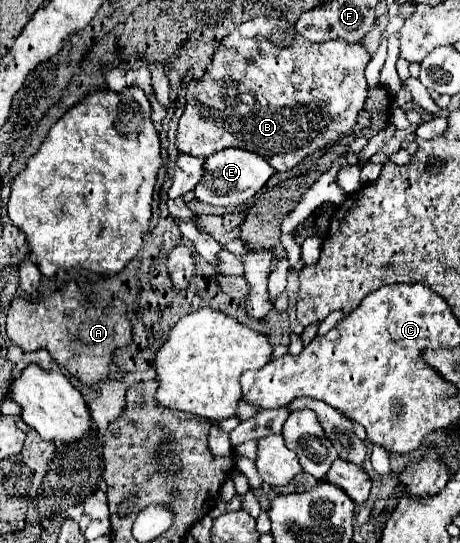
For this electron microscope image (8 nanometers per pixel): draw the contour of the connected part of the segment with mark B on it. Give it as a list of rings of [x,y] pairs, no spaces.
[[[298,34],[298,42],[292,40],[290,44],[292,44],[292,46],[288,46],[290,58],[282,62],[284,66],[290,66],[290,70],[286,70],[286,74],[284,74],[284,76],[288,76],[288,78],[286,78],[288,82],[282,82],[282,84],[278,82],[276,86],[264,84],[266,90],[268,90],[266,94],[258,94],[258,92],[250,92],[250,90],[244,92],[244,86],[242,86],[244,82],[238,80],[238,76],[236,76],[234,70],[212,70],[212,64],[210,64],[210,70],[206,70],[206,74],[204,74],[200,80],[192,80],[192,82],[188,84],[188,92],[186,92],[186,108],[184,108],[184,114],[182,114],[180,124],[178,124],[176,148],[178,148],[180,152],[184,152],[184,154],[204,156],[204,158],[210,156],[210,154],[214,154],[214,152],[218,152],[218,150],[224,150],[224,148],[244,148],[244,150],[250,150],[250,152],[260,154],[274,170],[286,172],[286,170],[292,170],[292,168],[294,168],[300,160],[304,160],[306,156],[314,154],[316,150],[320,150],[320,148],[324,148],[324,146],[328,146],[328,144],[334,144],[340,134],[346,134],[346,132],[356,124],[358,112],[362,110],[362,106],[364,106],[364,102],[366,102],[368,86],[366,86],[366,78],[364,78],[364,68],[366,68],[366,64],[370,62],[370,54],[362,48],[362,44],[348,44],[348,42],[344,42],[344,40],[330,40],[330,42],[322,42],[322,44],[312,44],[312,42],[304,40],[300,34]]]

